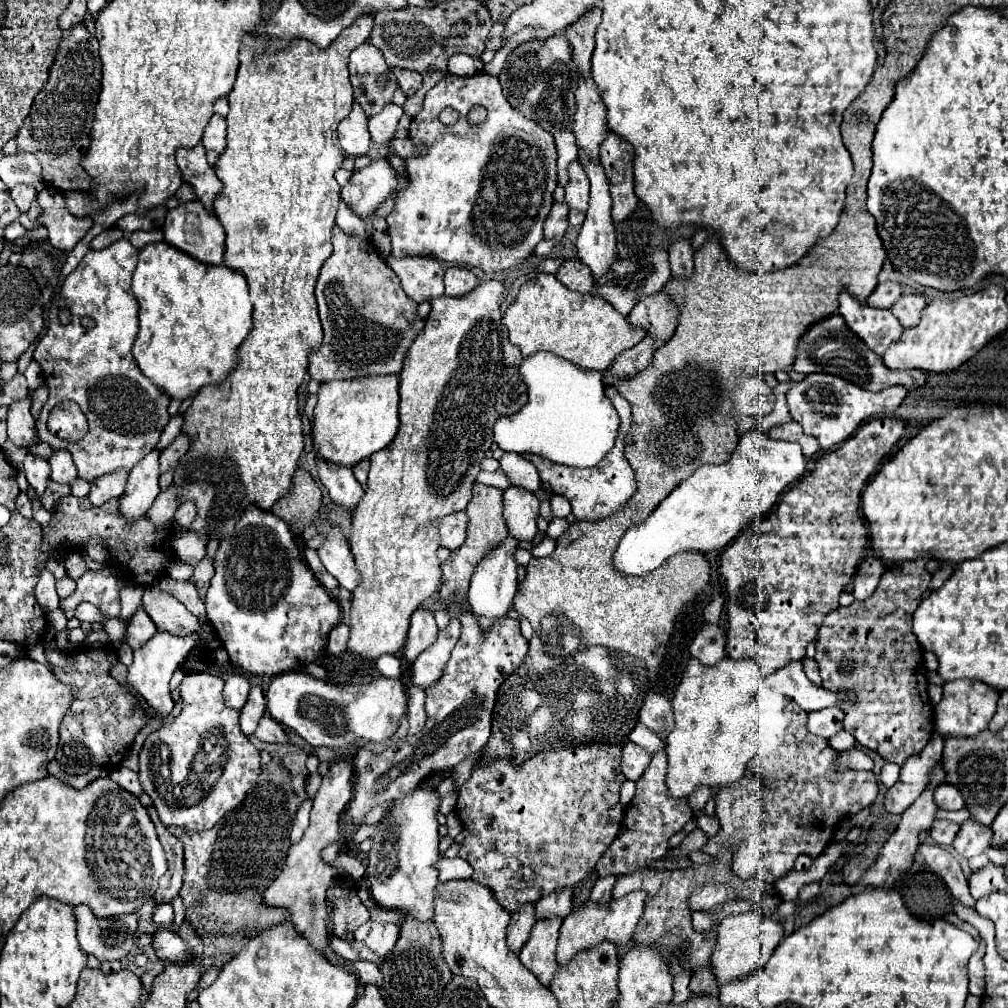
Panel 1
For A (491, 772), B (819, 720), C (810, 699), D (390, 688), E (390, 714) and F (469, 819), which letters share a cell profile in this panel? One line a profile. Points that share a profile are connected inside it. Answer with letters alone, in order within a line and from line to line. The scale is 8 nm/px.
A F
B
C
D E

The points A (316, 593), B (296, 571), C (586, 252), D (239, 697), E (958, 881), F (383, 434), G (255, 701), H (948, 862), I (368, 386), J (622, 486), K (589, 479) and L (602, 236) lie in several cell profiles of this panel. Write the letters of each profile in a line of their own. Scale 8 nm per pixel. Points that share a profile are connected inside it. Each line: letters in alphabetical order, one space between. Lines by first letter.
A B
C L
D
E H
F I
G
J K

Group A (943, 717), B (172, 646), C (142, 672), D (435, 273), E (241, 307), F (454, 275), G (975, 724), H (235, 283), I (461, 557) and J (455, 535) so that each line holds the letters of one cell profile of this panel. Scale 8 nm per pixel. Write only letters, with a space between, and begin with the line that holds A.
A G
B C
D
E H
F
I
J

